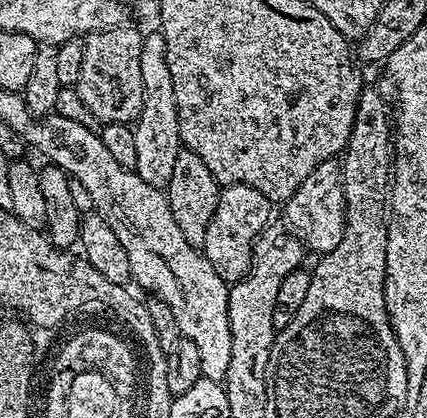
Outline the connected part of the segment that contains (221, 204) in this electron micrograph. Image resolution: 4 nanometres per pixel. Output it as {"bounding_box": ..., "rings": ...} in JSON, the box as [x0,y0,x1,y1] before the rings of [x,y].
{"bounding_box":[200,185,271,284],"rings":[[[228,185],[219,190],[216,213],[212,213],[212,221],[208,221],[208,234],[200,251],[226,284],[239,283],[250,271],[254,264],[254,242],[271,222],[270,210],[270,199],[264,197],[260,189],[252,189],[252,185]]]}

